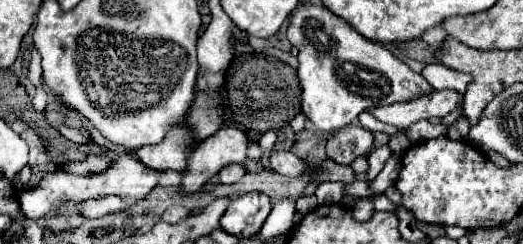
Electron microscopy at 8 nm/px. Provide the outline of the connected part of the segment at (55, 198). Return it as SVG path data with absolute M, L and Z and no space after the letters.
M123 154L119 156L119 160L115 160L115 164L107 172L97 174L97 176L75 176L65 170L45 174L35 186L27 186L23 188L23 192L19 192L19 208L25 218L35 220L35 222L45 216L47 218L71 218L79 214L81 204L85 200L95 200L95 198L105 198L105 196L125 196L133 200L145 198L157 186L159 178L161 178L161 172L153 172L141 162Z

